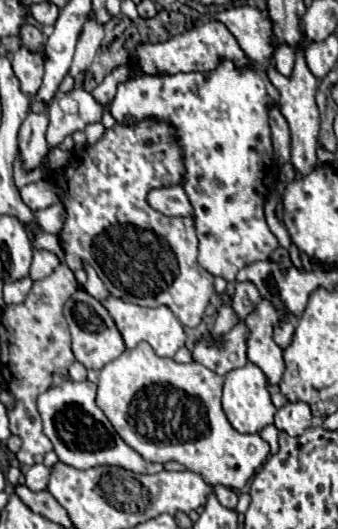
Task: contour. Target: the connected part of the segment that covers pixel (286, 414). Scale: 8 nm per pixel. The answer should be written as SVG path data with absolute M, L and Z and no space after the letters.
M288 402L274 416L274 426L288 436L300 436L312 424L312 414L304 402Z

